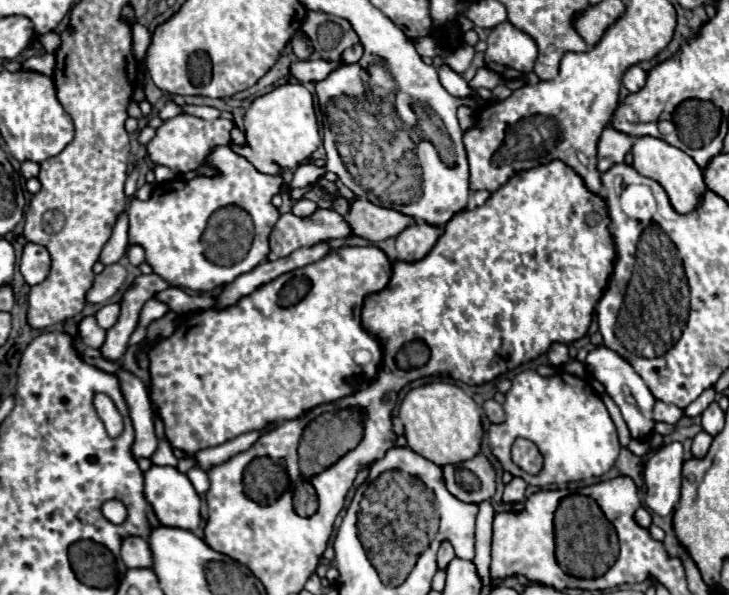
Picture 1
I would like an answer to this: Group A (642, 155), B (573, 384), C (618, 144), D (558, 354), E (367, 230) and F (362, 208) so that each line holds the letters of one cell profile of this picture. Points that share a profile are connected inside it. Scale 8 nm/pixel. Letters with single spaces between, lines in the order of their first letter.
A
B
C
D
E F

